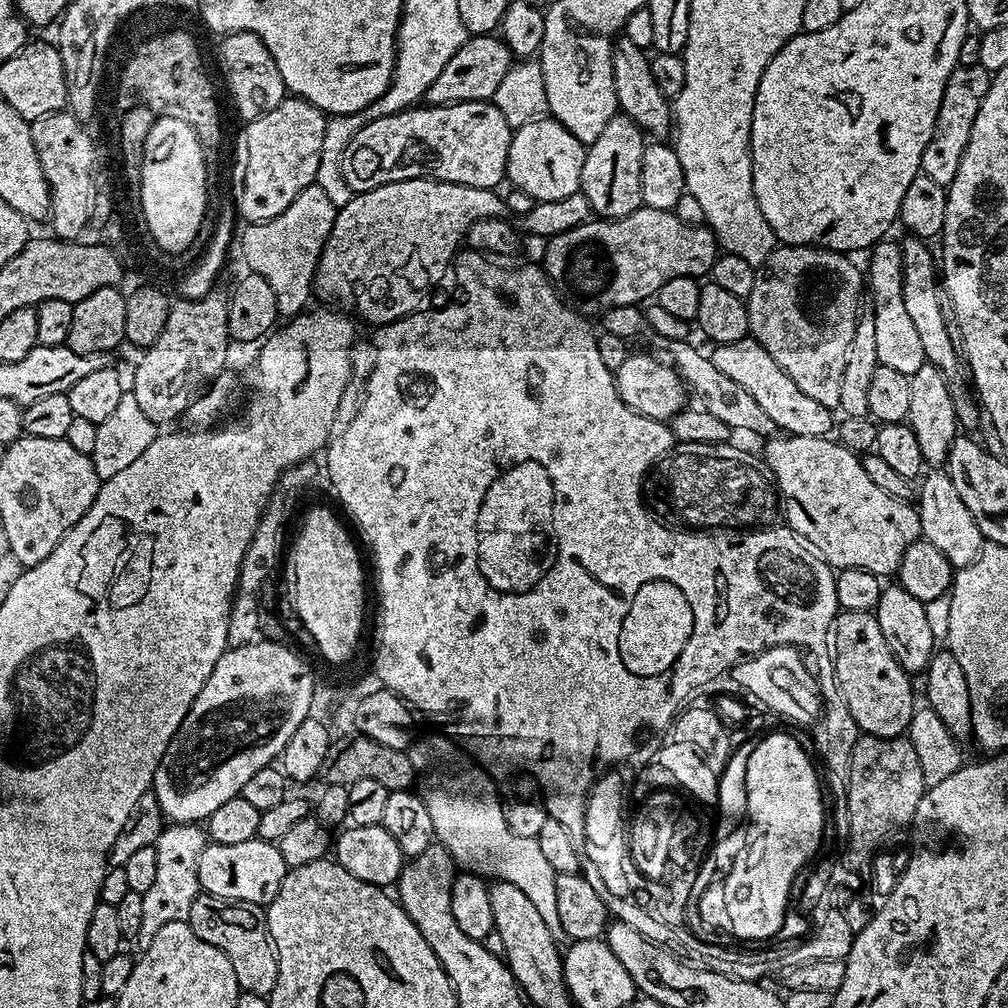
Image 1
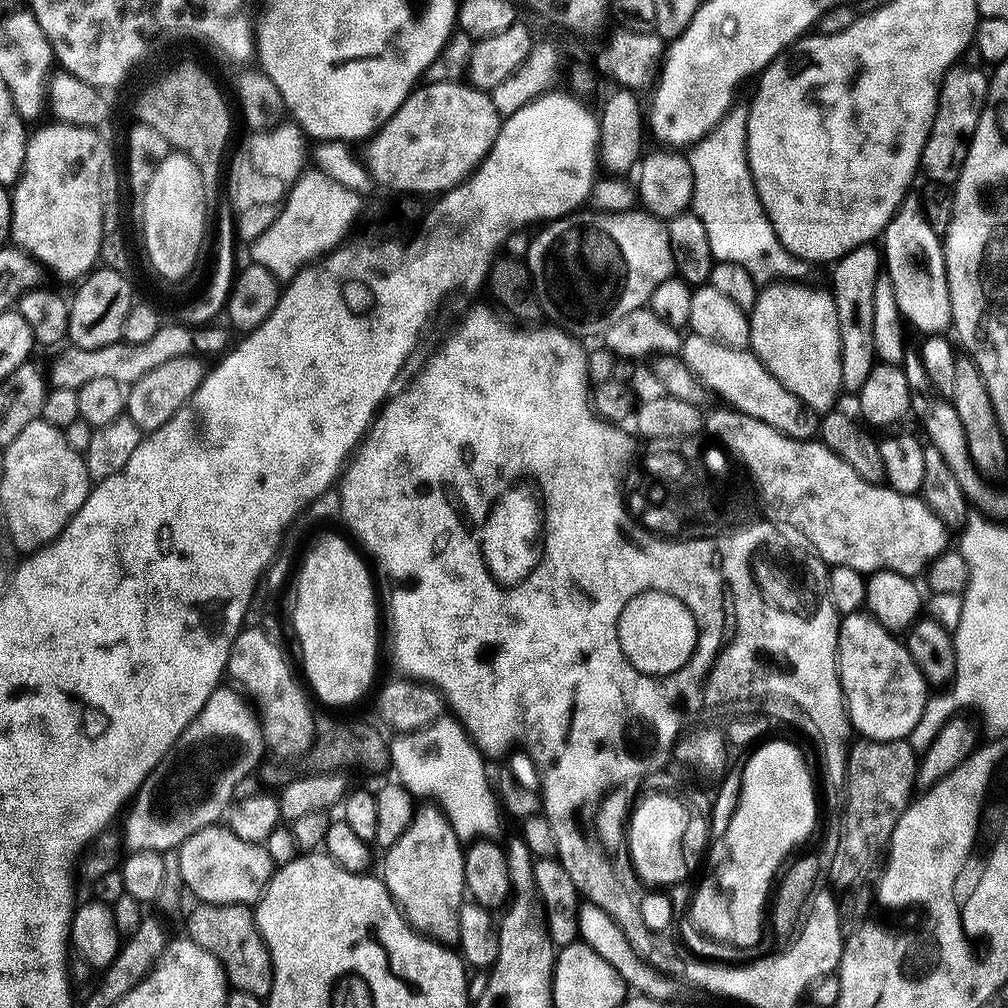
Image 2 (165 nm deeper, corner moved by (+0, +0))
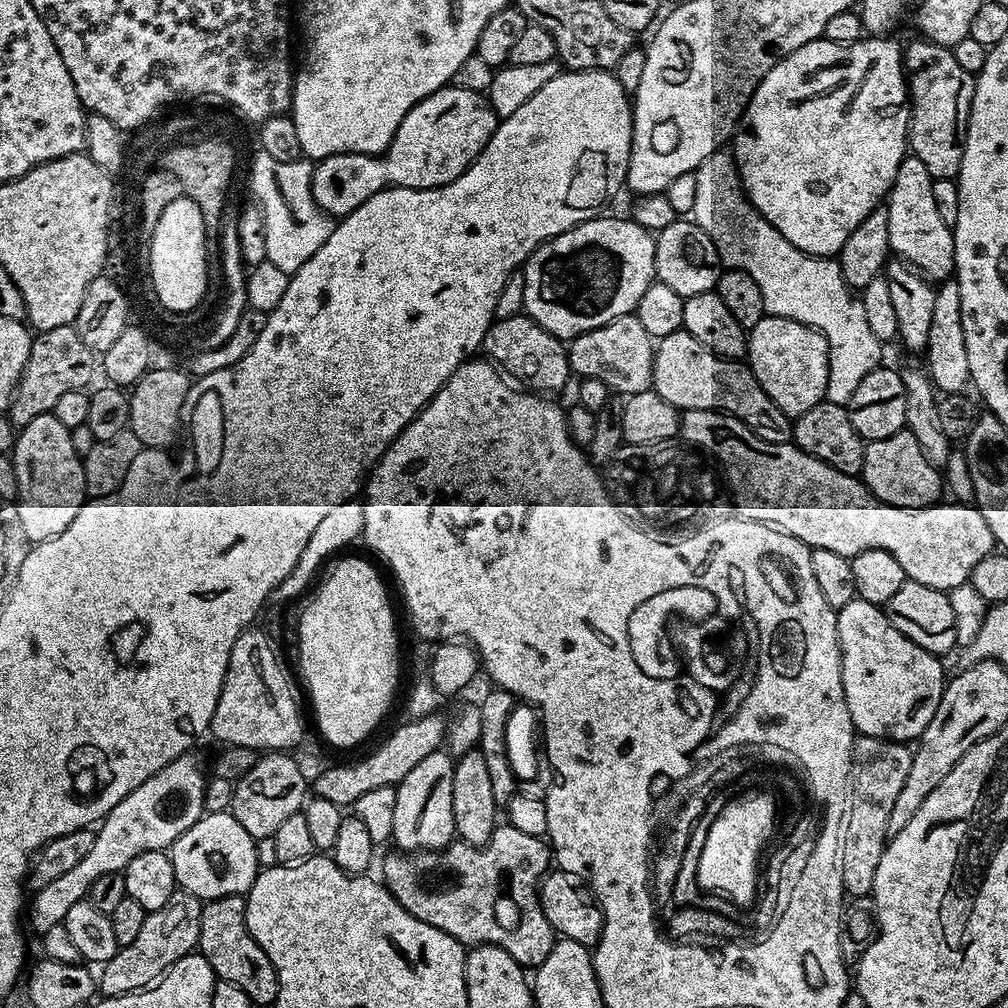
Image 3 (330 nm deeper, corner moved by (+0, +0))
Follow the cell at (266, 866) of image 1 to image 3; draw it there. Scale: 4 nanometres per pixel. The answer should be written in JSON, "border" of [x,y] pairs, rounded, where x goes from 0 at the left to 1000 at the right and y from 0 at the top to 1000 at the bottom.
{"border":[[[229,805],[208,806],[199,810],[196,815],[192,815],[192,819],[188,819],[188,823],[185,823],[185,827],[181,827],[172,835],[169,848],[176,878],[189,889],[198,890],[202,895],[245,886],[254,874],[254,833],[233,813]]]}

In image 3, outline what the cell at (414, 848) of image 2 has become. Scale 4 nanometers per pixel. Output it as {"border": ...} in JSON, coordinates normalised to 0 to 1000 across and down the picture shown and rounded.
{"border":[[[443,745],[429,746],[392,780],[389,833],[394,842],[403,845],[431,845],[449,836],[452,829],[448,791],[449,761],[449,751]]]}

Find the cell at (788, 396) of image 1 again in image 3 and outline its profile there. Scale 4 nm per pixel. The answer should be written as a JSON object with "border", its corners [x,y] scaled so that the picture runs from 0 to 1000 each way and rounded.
{"border":[[[678,327],[654,334],[647,360],[646,388],[652,389],[672,407],[691,405],[731,413],[752,435],[769,440],[781,440],[786,435],[787,414],[782,413],[752,383],[745,365],[730,355],[708,351],[692,335]]]}

